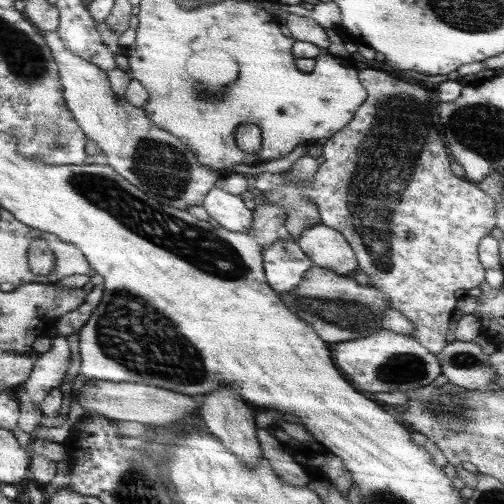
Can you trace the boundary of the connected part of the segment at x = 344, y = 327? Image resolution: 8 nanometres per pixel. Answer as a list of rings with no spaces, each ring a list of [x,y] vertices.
[[[314,265],[304,273],[295,289],[279,295],[288,310],[303,318],[324,342],[344,342],[382,329],[381,312],[390,307],[387,296],[371,285],[360,286],[351,276],[336,274]]]

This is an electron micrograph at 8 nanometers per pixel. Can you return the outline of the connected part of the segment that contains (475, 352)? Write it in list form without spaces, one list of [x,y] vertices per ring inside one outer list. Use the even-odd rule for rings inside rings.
[[[475,341],[447,342],[435,355],[442,374],[448,378],[450,384],[474,391],[494,389],[495,372],[488,355],[482,352],[481,346]]]

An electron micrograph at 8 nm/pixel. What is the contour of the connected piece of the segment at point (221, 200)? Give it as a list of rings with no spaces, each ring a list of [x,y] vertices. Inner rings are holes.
[[[212,187],[204,195],[201,205],[209,218],[228,232],[245,233],[250,228],[253,211],[246,207],[246,202],[240,195]]]

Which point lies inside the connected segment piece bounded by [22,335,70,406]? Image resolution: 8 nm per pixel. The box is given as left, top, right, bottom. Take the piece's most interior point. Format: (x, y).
(48, 372)

